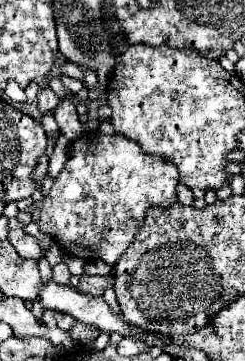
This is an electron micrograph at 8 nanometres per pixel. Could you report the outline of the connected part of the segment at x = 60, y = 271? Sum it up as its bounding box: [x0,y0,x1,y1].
[52,263,72,285]

